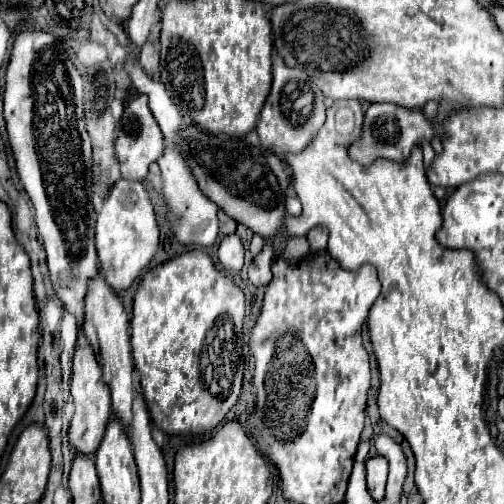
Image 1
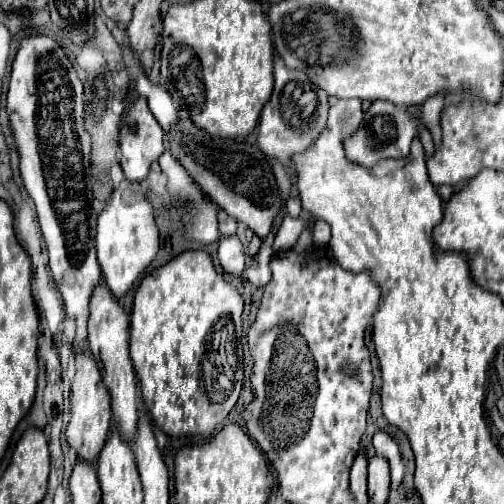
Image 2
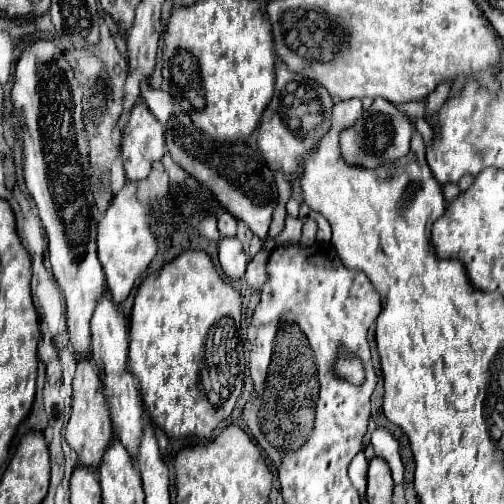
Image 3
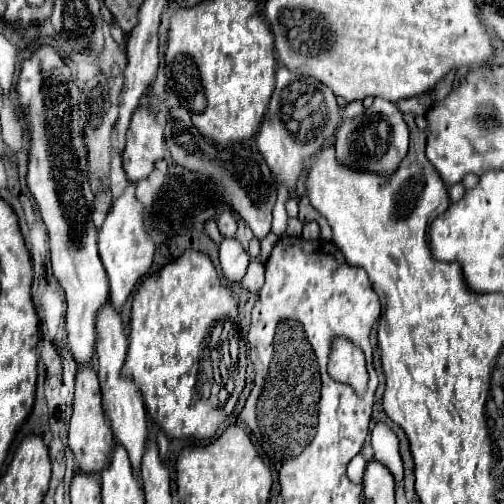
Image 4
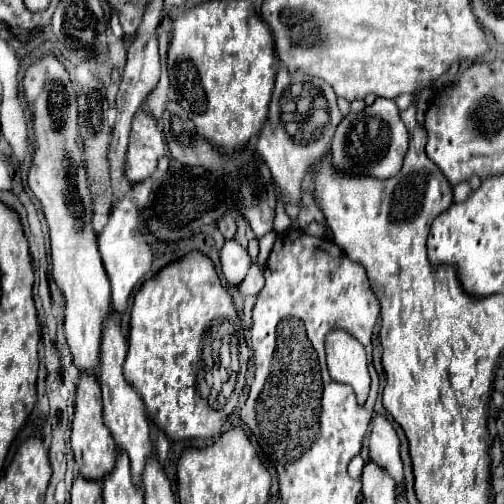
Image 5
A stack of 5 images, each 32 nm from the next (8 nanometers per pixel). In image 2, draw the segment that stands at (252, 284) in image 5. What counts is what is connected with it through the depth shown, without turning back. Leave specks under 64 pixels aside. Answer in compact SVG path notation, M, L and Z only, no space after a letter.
M268 236L260 248L260 252L248 262L248 268L246 268L246 280L260 288L260 286L266 286L268 280L270 280L270 260L274 256L274 250L272 250L272 236Z

